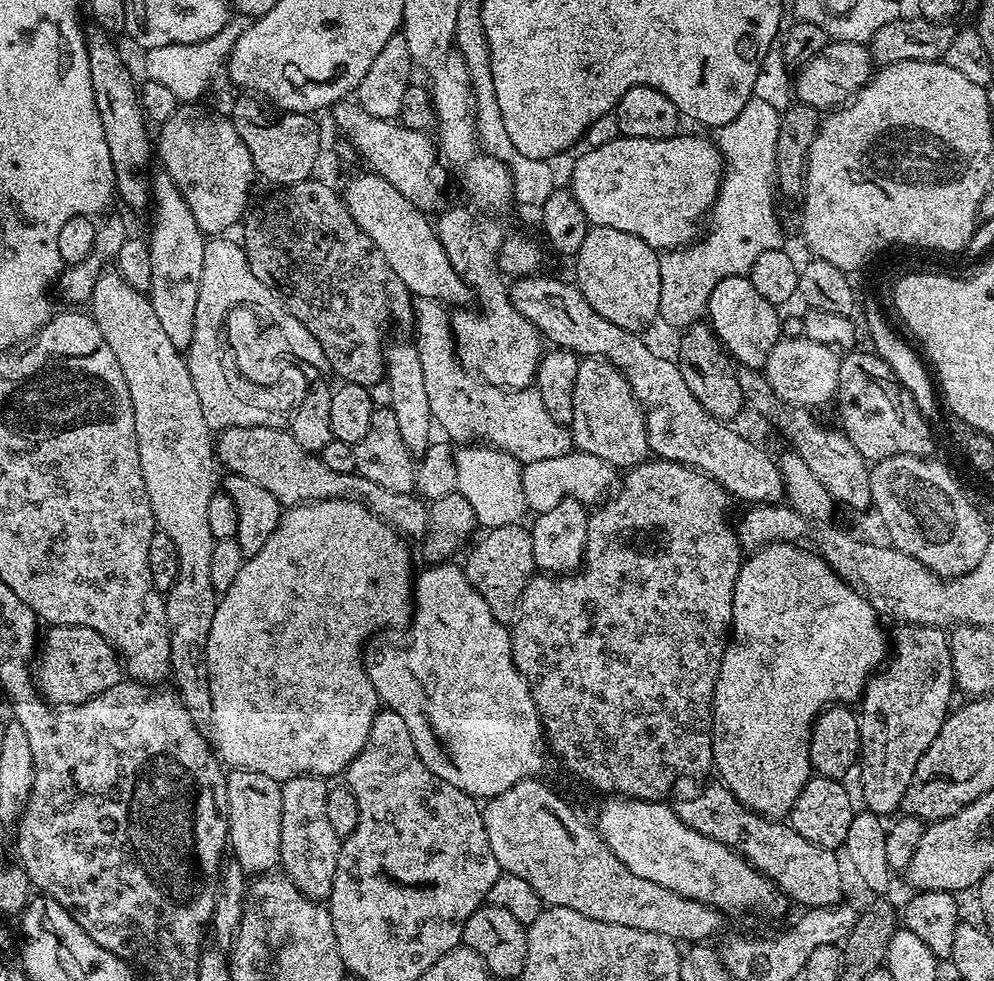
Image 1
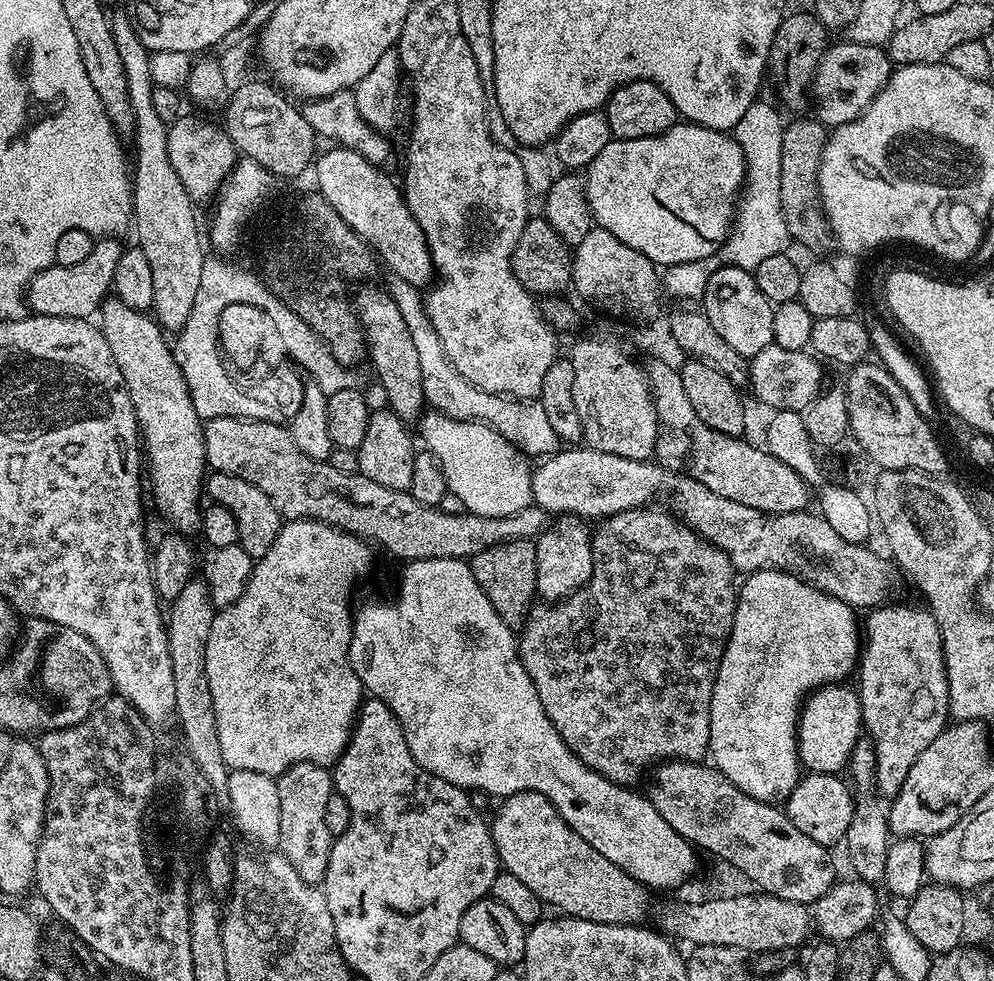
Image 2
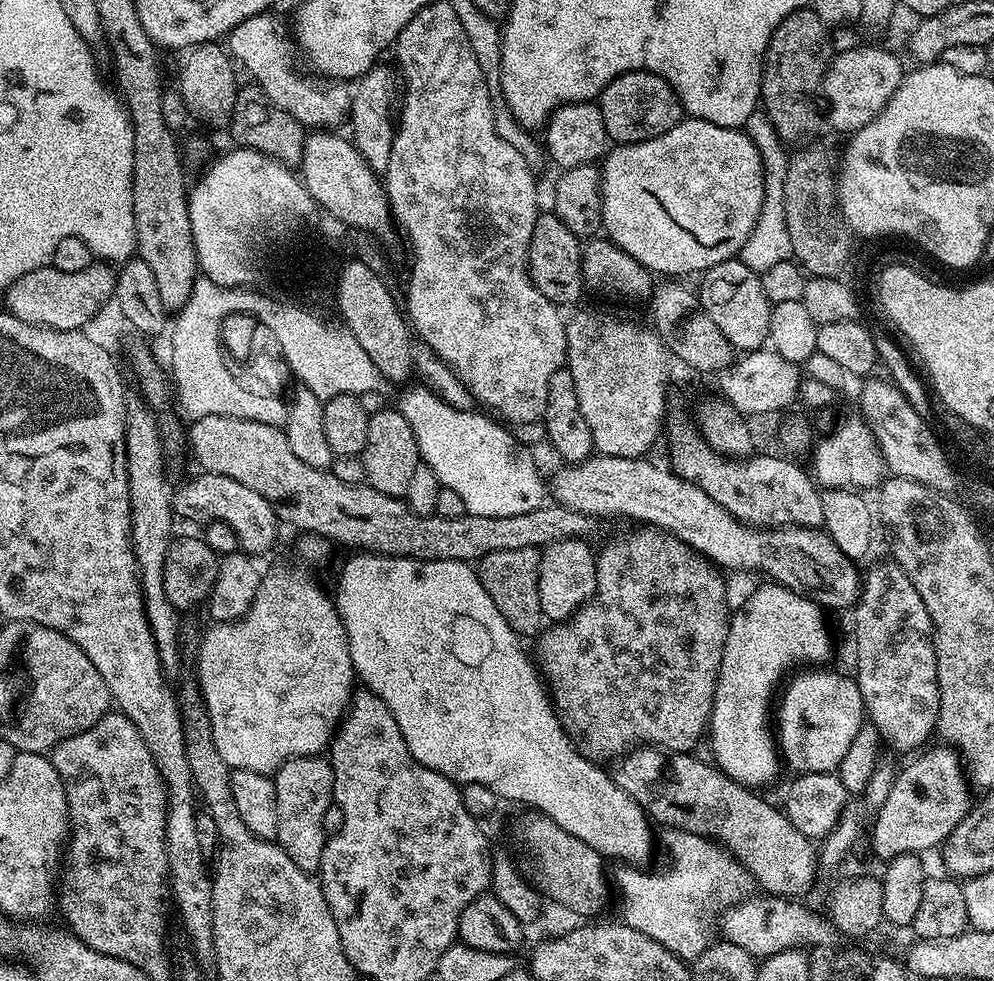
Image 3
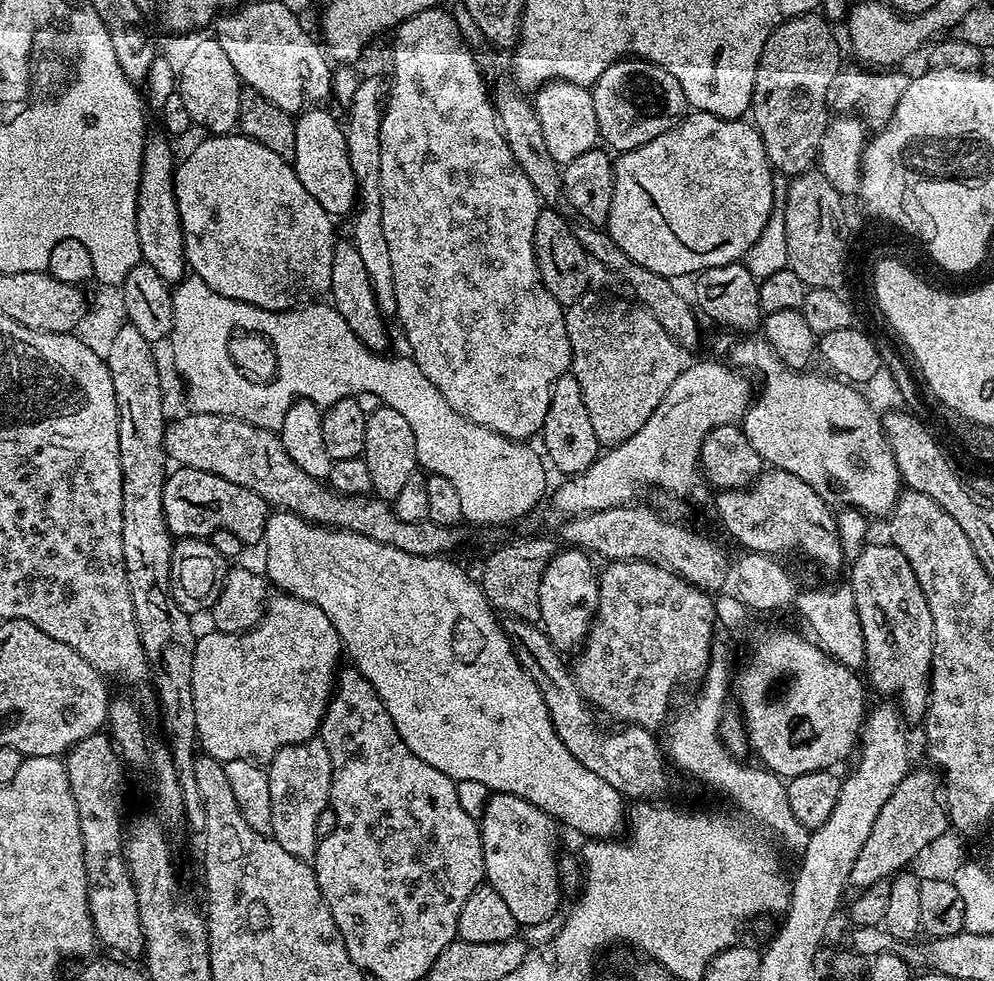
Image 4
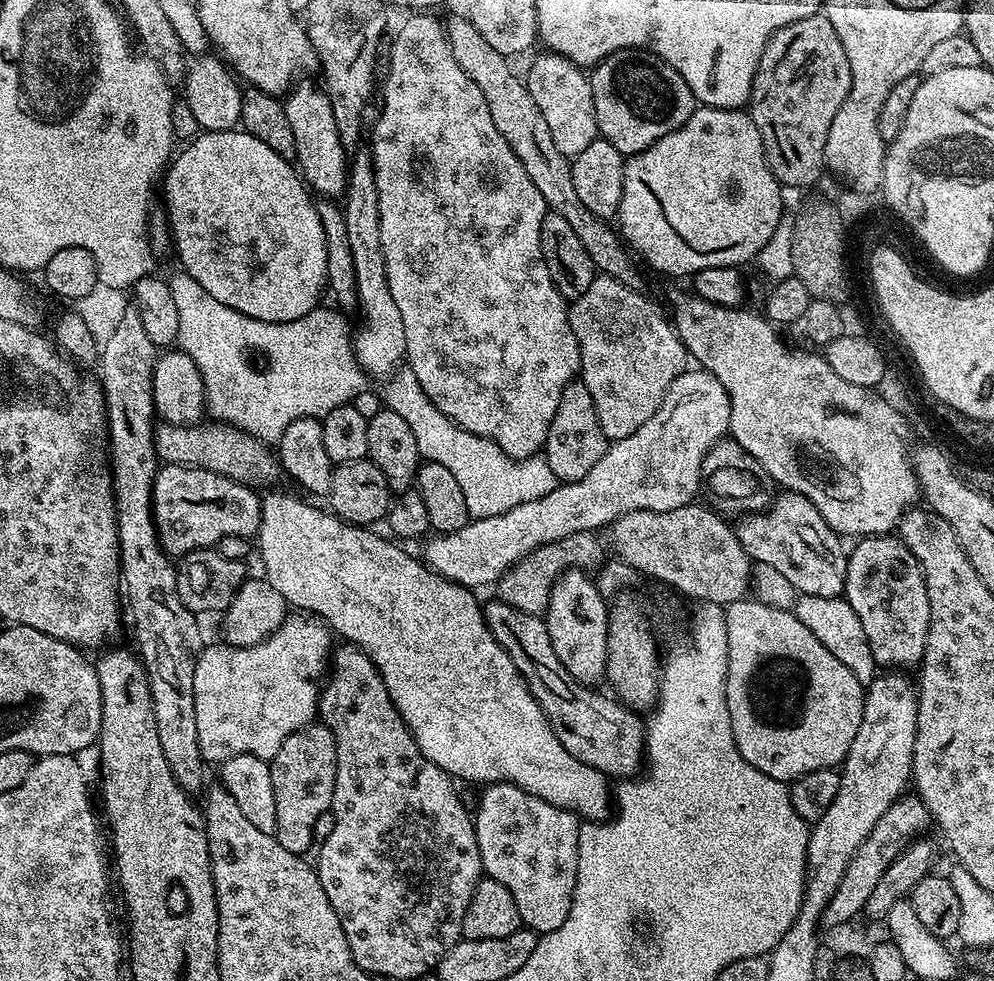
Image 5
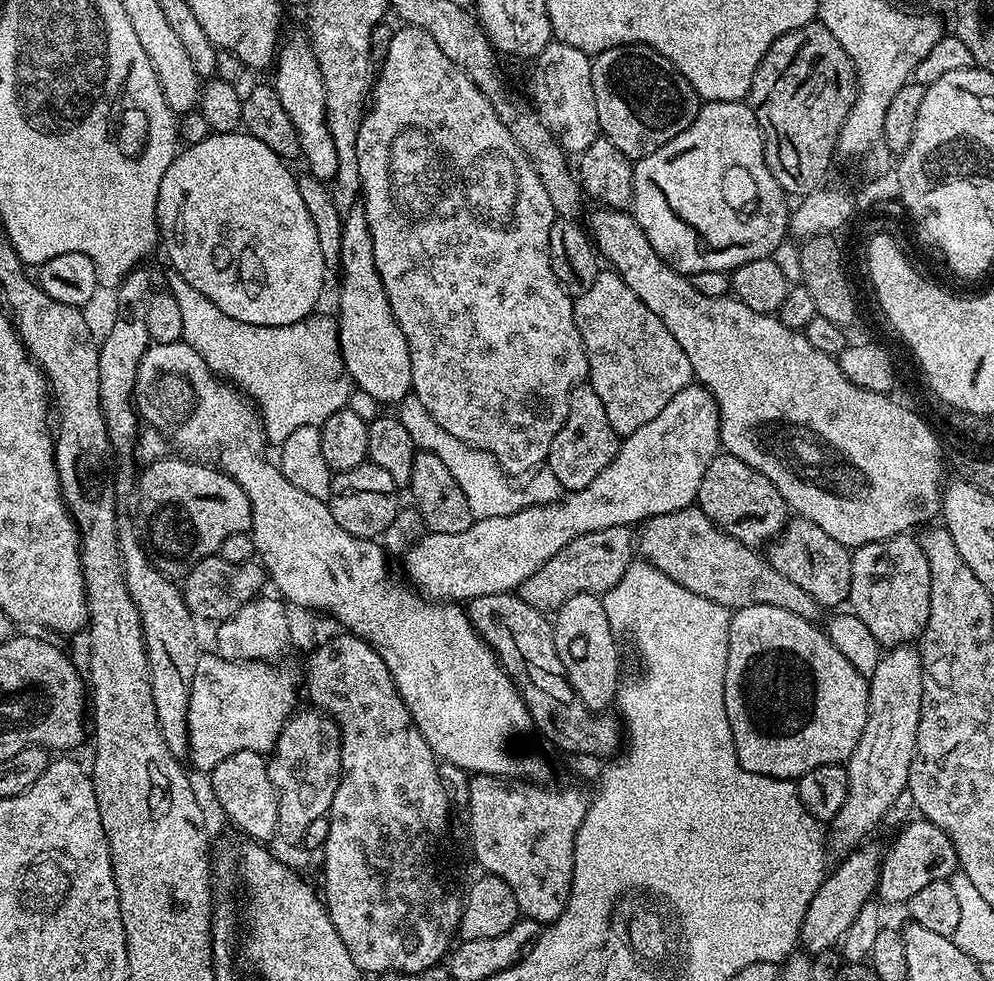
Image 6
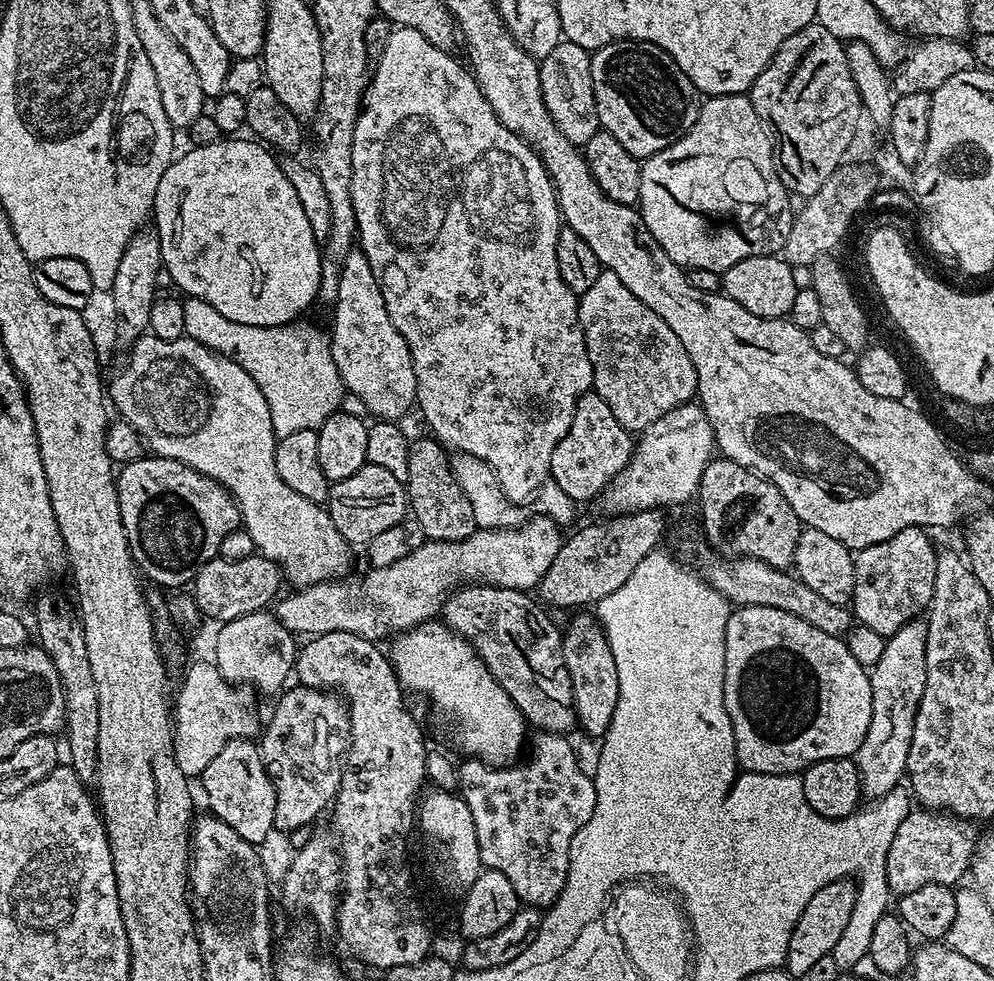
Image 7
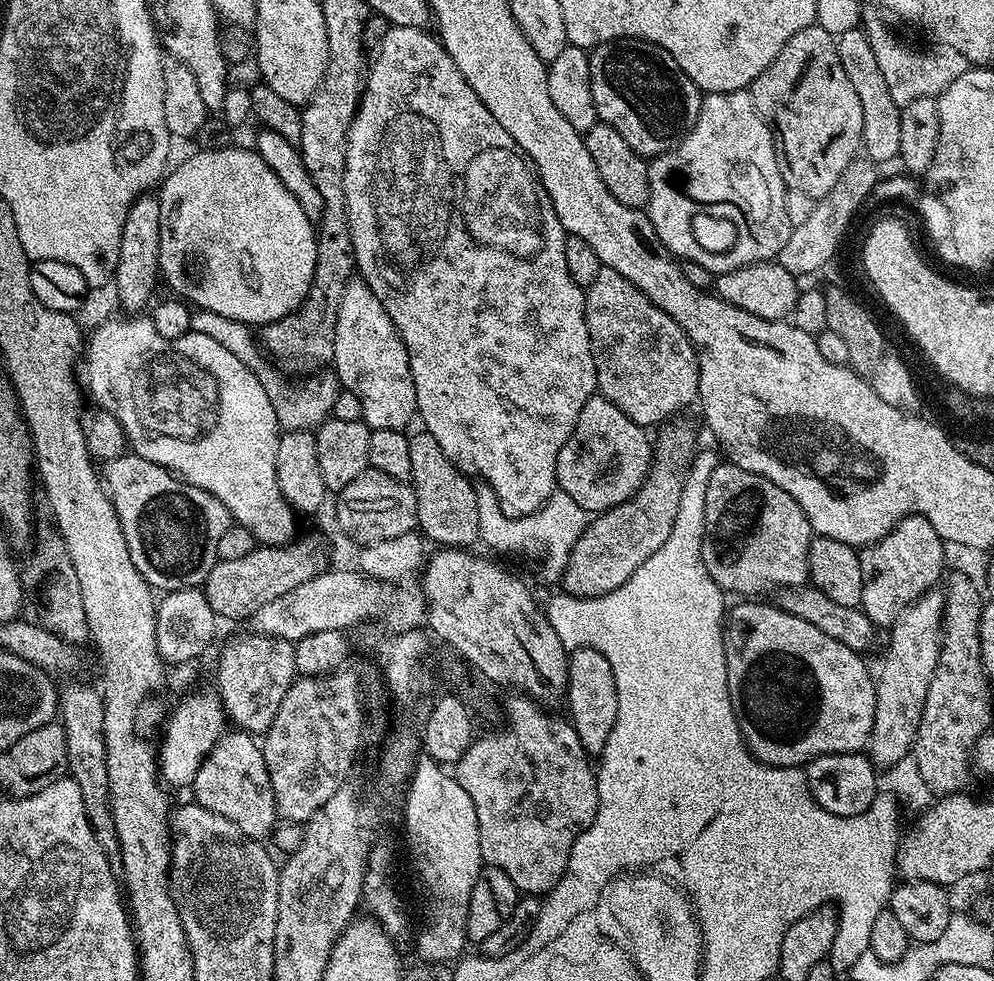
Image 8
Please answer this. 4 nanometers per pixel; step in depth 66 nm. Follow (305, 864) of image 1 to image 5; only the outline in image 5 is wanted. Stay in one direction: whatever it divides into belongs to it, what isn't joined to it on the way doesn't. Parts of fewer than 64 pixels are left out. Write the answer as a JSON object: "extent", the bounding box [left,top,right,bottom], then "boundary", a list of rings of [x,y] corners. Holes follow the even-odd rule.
{"extent":[270,722,336,856],"boundary":[[[313,722],[308,727],[290,734],[278,746],[278,754],[270,762],[272,769],[272,785],[274,786],[274,805],[276,824],[276,841],[296,856],[304,856],[307,848],[314,844],[314,822],[329,811],[332,806],[334,782],[336,781],[336,751],[334,750],[334,734],[322,722]]]}

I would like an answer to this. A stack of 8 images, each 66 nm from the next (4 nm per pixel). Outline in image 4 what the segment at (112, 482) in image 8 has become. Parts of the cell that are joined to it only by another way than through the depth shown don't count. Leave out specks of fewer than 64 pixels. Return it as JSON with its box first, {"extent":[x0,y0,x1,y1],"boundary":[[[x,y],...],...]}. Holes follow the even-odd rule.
{"extent":[162,467,270,546],"boundary":[[[181,467],[169,471],[168,480],[164,483],[162,506],[173,537],[208,538],[214,530],[230,530],[230,534],[238,537],[244,546],[259,545],[263,541],[270,515],[270,505],[254,494],[254,490],[226,482],[226,478],[218,478],[218,474],[210,474],[206,470]]]}

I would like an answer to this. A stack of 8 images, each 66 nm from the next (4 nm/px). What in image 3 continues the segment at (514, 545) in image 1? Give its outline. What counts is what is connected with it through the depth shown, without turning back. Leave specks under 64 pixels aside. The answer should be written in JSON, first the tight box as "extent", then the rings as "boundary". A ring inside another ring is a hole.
{"extent":[478,548,542,637],"boundary":[[[534,548],[522,550],[494,550],[494,554],[486,554],[478,561],[480,581],[490,594],[490,602],[498,606],[502,618],[516,631],[517,636],[535,637],[542,628],[542,613],[538,602],[538,566],[540,552]]]}

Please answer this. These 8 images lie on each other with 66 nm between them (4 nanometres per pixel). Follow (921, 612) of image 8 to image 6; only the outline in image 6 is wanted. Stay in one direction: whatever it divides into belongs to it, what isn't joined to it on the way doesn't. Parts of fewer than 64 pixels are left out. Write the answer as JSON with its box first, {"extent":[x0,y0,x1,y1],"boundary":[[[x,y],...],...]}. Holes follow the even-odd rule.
{"extent":[830,646,924,854],"boundary":[[[901,646],[889,648],[881,655],[877,669],[868,680],[868,717],[866,730],[862,730],[862,738],[858,738],[858,746],[854,746],[851,756],[846,761],[848,769],[848,793],[846,802],[842,802],[842,810],[830,822],[830,844],[847,854],[853,848],[863,845],[868,836],[876,828],[879,820],[887,817],[890,806],[894,806],[894,798],[906,791],[910,762],[914,758],[916,739],[918,738],[918,718],[922,710],[922,678],[924,670],[920,667],[920,653],[915,647]]]}

